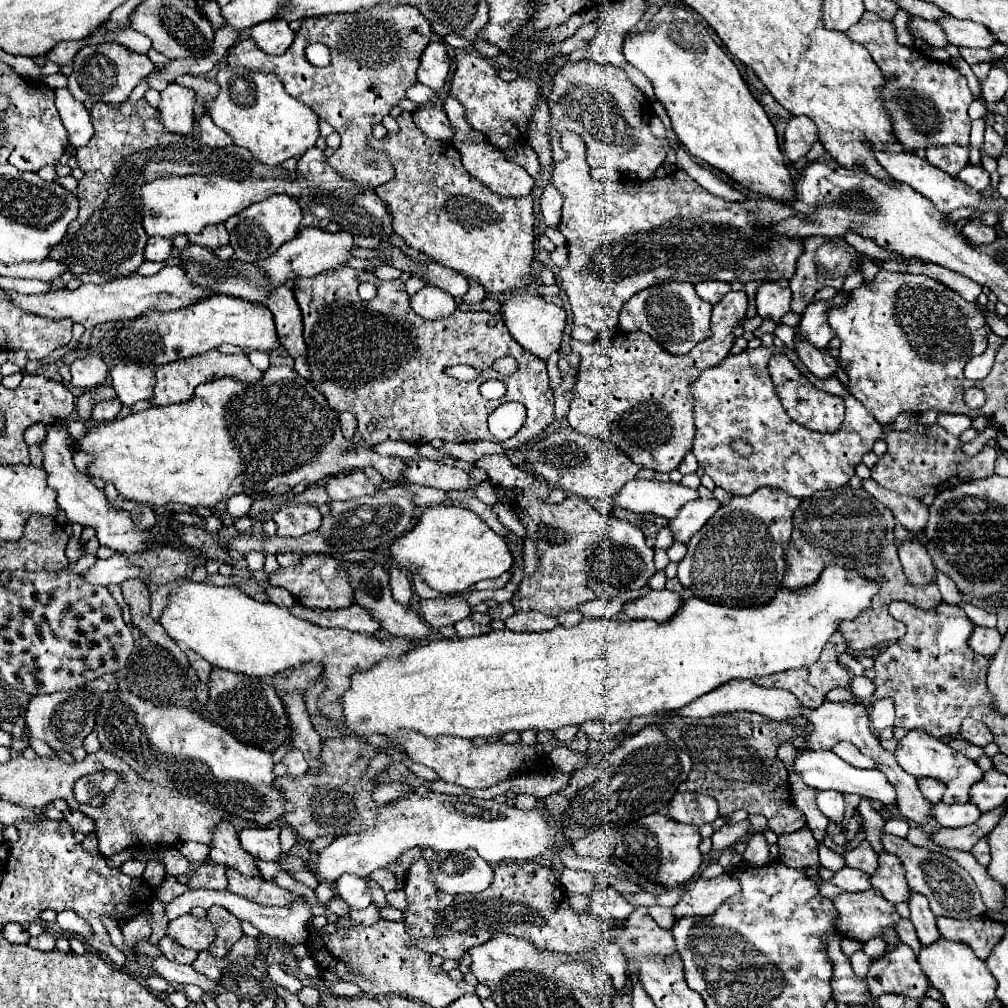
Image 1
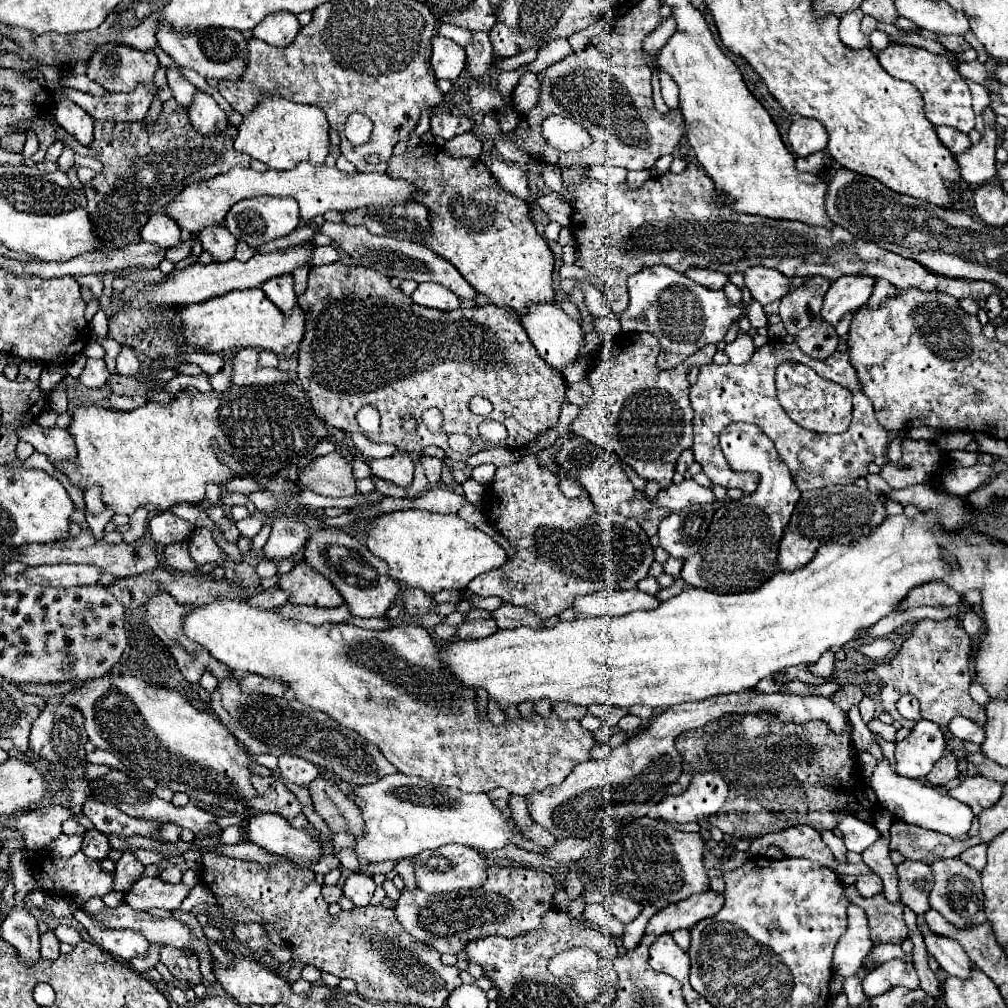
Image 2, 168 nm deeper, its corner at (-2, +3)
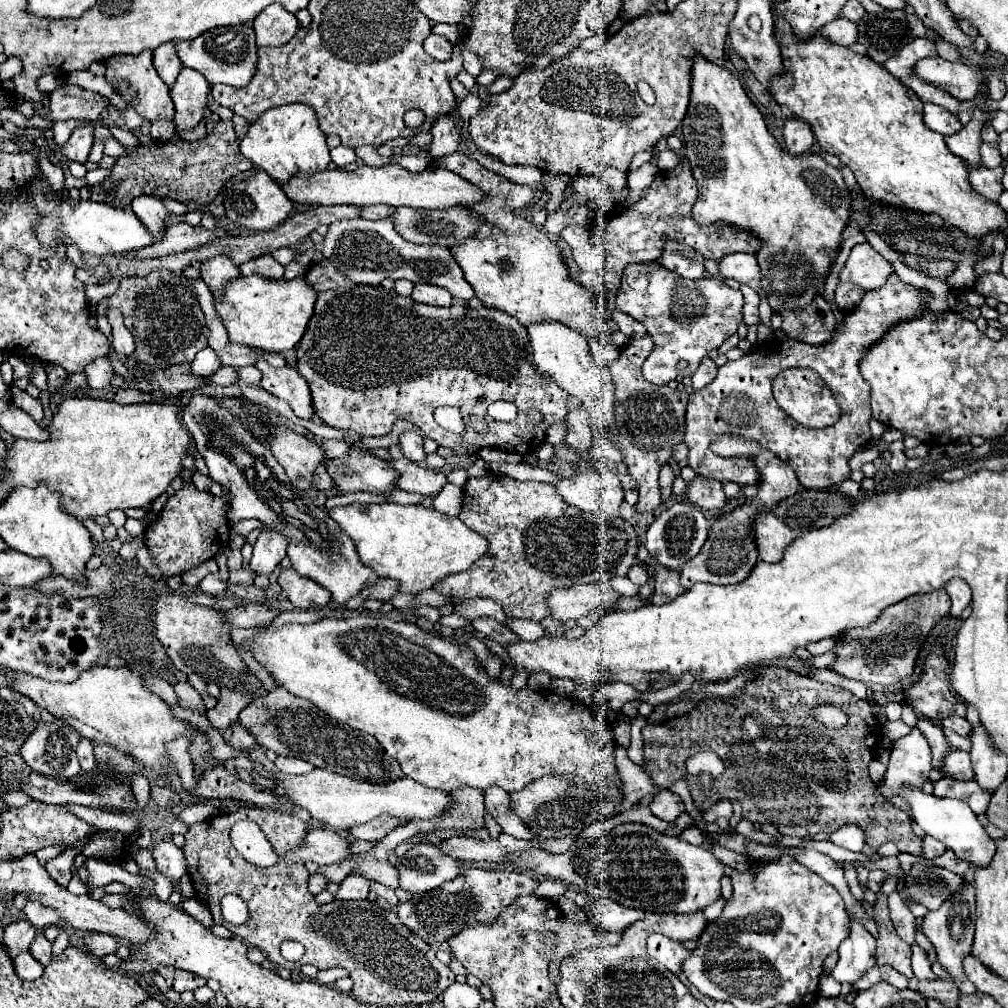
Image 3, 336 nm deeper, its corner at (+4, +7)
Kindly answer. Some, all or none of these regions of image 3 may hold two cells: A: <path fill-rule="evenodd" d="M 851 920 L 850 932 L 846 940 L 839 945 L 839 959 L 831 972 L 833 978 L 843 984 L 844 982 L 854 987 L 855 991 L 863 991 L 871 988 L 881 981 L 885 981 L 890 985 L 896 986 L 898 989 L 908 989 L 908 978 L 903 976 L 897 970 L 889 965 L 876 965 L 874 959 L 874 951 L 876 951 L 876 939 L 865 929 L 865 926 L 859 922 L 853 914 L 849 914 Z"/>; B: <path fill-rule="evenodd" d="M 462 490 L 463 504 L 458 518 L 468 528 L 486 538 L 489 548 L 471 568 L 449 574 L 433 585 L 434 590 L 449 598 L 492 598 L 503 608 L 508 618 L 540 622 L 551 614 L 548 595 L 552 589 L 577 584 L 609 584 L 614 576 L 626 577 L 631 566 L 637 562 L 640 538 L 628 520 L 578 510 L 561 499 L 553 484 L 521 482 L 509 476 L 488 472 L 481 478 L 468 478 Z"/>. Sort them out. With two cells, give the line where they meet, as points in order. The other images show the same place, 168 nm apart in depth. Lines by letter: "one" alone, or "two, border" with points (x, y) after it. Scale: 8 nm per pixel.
A: two, border (875, 965), (863, 975), (852, 985)
B: one

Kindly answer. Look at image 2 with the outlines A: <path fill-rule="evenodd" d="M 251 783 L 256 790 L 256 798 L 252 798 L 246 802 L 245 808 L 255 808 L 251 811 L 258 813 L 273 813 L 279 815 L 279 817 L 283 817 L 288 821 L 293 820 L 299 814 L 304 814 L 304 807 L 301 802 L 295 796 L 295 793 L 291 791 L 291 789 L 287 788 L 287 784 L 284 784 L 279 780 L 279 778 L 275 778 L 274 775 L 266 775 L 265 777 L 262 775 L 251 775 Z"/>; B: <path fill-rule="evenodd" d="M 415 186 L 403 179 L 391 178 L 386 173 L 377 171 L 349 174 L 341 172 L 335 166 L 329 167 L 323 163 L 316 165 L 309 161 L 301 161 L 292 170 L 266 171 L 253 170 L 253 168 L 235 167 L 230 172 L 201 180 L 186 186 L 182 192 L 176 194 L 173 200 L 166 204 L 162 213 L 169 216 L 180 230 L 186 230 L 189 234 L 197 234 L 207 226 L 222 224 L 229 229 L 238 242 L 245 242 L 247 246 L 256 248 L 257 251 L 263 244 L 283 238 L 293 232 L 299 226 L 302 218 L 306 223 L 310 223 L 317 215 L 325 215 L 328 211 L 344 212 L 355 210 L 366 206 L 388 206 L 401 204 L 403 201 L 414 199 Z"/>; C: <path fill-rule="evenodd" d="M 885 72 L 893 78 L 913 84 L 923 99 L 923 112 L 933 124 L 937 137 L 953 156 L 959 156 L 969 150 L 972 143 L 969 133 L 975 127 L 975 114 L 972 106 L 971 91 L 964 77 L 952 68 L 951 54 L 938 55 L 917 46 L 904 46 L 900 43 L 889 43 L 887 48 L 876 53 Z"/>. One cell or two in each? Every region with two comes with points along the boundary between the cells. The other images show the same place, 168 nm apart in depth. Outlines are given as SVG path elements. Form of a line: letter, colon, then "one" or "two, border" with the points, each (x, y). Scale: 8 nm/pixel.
A: one
B: two, border (300, 217), (297, 203), (290, 196), (263, 194), (239, 200), (224, 215), (224, 222)
C: two, border (935, 127), (937, 125), (945, 125), (958, 129), (968, 135)

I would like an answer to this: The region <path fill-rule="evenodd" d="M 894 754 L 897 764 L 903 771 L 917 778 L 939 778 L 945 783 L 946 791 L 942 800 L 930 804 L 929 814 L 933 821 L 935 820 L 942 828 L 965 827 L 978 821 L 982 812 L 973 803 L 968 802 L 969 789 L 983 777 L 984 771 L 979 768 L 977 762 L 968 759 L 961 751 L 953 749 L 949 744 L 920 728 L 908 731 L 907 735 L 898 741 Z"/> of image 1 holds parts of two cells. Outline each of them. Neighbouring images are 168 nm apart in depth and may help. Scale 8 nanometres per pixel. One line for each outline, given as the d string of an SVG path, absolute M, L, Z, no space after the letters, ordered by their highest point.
M918 728L908 731L907 735L898 741L894 754L897 764L901 766L903 771L917 778L930 776L943 781L946 785L946 791L942 800L949 805L968 803L969 789L983 777L984 771L979 768L977 762L968 759L961 751L953 749L937 737L933 737L933 734L927 733L925 729Z
M943 800L930 804L929 814L942 828L956 828L978 821L981 811L973 803L947 804Z

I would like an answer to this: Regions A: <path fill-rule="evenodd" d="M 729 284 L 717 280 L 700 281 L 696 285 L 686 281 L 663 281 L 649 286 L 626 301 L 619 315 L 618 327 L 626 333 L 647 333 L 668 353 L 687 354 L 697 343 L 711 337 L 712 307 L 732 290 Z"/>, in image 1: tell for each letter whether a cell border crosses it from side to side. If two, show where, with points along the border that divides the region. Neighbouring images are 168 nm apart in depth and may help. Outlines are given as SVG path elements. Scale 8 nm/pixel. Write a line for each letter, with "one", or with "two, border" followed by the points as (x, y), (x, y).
A: two, border (694, 285), (693, 288), (696, 292), (713, 304)

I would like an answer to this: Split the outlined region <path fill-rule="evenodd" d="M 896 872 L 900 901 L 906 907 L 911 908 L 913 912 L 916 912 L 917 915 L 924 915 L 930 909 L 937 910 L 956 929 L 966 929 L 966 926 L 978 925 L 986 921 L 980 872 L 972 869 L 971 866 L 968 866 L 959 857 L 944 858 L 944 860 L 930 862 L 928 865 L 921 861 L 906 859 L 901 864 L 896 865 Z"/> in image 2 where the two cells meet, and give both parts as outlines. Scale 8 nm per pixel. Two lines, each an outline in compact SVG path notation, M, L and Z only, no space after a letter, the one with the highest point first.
M959 857L944 858L928 865L934 875L934 886L931 887L928 897L930 909L941 913L956 929L966 929L966 926L986 921L980 872L972 869Z
M905 860L896 865L900 901L916 914L930 910L928 897L934 886L934 875L929 865L921 861Z

